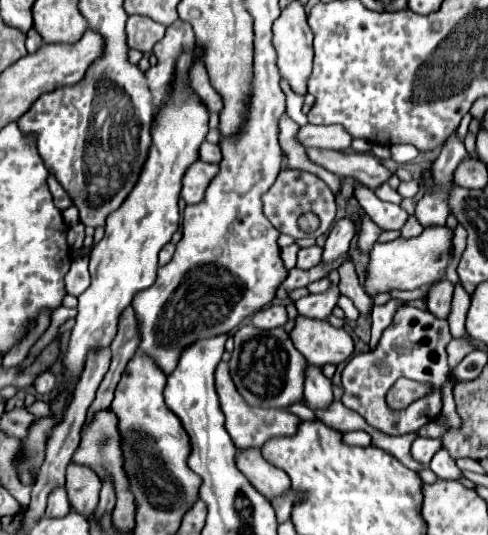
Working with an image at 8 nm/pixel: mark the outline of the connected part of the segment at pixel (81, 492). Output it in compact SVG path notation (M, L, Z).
M70 462L66 472L66 492L70 506L88 518L98 504L100 478L96 472L92 472L92 468Z

